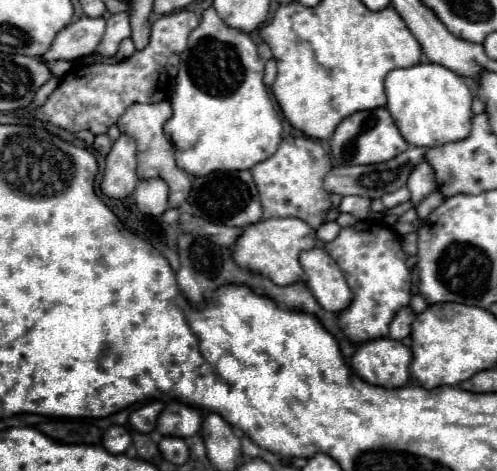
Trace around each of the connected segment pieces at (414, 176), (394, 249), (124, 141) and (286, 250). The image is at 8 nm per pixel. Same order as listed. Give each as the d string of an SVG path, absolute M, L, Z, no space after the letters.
M422 162L416 166L416 170L412 170L410 178L408 178L408 190L412 192L412 202L418 206L430 192L434 192L436 186L436 178L434 178L434 170L428 162Z
M362 220L354 226L342 228L340 234L324 244L324 250L332 254L344 278L354 292L352 304L338 314L340 328L352 342L366 342L388 336L388 326L396 312L410 304L410 270L406 266L406 254L402 250L402 238L390 228L382 228L372 220Z
M122 134L106 156L106 170L100 188L110 198L126 198L136 184L136 140Z
M270 218L270 220L260 220L258 224L246 226L242 236L236 242L234 250L234 260L242 268L250 268L254 272L260 272L268 276L274 284L286 286L286 284L296 284L302 280L302 266L298 262L300 252L316 248L318 238L312 226L308 226L300 218Z

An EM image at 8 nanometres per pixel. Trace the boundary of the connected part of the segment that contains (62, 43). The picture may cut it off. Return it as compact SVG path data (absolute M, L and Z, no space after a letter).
M80 16L70 26L58 32L54 44L42 56L42 60L44 62L56 62L56 60L72 62L72 60L88 56L100 44L104 36L104 28L106 28L106 20L102 16L100 18Z

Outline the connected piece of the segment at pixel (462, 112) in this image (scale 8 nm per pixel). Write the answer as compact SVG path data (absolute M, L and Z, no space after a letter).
M416 64L386 76L386 96L400 134L410 146L440 146L464 140L472 128L472 92L468 82L440 64Z

